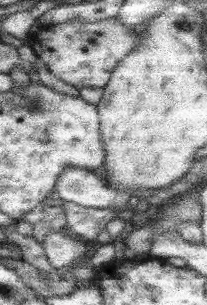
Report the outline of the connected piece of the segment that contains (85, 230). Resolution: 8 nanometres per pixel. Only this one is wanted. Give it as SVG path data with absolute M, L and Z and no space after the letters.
M66 201L60 203L67 220L67 230L81 240L96 241L106 224L115 218L110 209L86 208Z

